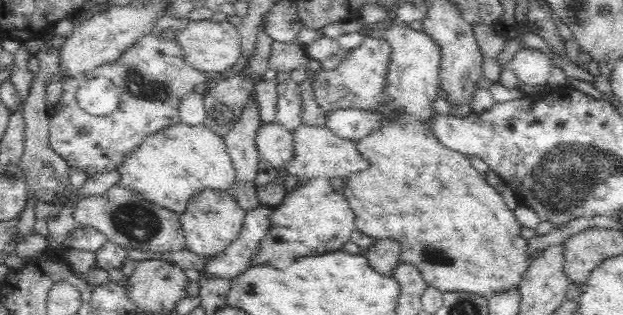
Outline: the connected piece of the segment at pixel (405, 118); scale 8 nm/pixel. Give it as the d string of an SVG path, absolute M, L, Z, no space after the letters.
M394 21L392 27L387 30L371 30L367 32L367 35L380 36L385 38L387 43L391 45L392 53L390 56L389 68L387 70L387 86L385 86L385 96L381 100L379 106L371 109L375 113L381 113L385 117L385 124L377 130L373 130L369 136L357 140L357 149L361 151L361 155L365 159L369 160L371 166L363 172L357 172L357 174L351 174L349 178L345 179L345 186L343 194L347 197L350 207L355 213L355 228L362 234L372 236L375 240L382 240L385 238L397 240L402 247L402 263L411 264L418 268L428 286L434 286L441 290L441 293L445 292L463 292L468 294L475 294L475 296L490 298L490 295L496 293L509 293L510 290L515 290L521 285L524 275L527 273L529 266L532 262L529 260L530 255L528 250L528 241L521 237L521 225L515 219L515 214L507 206L505 199L483 178L481 174L469 163L463 153L459 151L451 150L445 145L441 144L433 135L428 125L430 120L437 115L432 109L434 100L440 98L438 87L440 84L440 60L441 60L441 47L437 45L437 42L429 34L421 30L415 30L409 28L405 24L399 24Z

